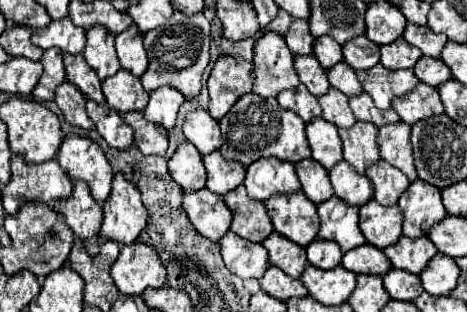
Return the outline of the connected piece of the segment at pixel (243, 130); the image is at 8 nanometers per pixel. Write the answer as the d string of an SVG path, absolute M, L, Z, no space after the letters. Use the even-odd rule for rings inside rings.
M247 93L243 95L229 113L219 121L223 133L221 155L237 161L241 165L251 165L261 157L279 157L289 163L297 163L305 157L311 157L311 149L305 137L305 121L299 119L293 111L283 109L277 99L263 99L259 95Z

